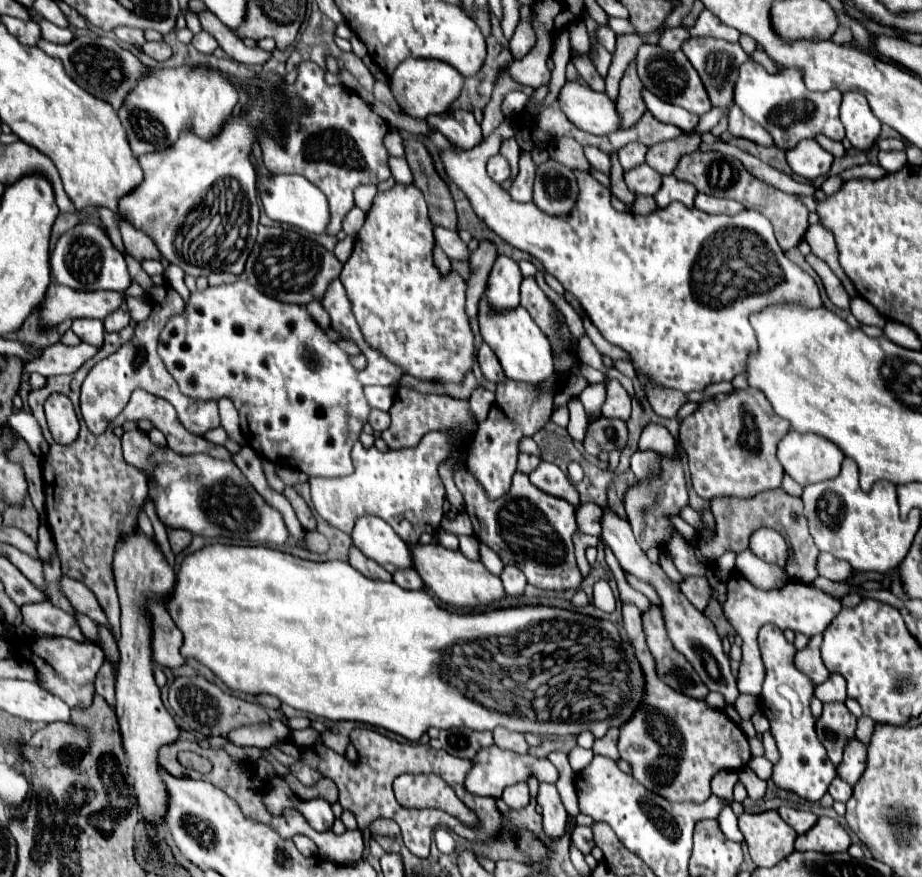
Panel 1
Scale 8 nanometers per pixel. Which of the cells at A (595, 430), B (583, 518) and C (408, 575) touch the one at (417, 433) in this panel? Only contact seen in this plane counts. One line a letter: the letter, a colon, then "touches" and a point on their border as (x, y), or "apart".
A: apart
B: apart
C: apart

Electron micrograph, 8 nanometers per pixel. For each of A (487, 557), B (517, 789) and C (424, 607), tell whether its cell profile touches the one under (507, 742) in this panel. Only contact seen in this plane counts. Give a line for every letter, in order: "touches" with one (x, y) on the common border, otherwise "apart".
A: apart
B: apart
C: touches (508, 729)

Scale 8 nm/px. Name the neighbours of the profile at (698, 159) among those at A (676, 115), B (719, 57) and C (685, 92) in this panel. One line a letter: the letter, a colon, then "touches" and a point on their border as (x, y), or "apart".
A: apart
B: apart
C: apart

